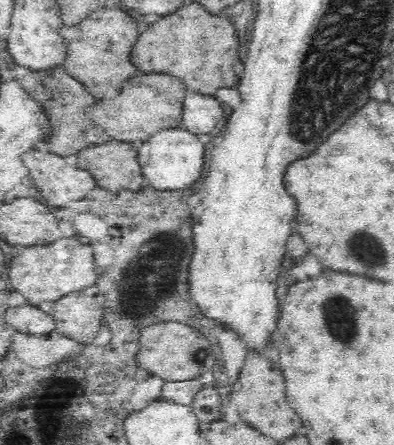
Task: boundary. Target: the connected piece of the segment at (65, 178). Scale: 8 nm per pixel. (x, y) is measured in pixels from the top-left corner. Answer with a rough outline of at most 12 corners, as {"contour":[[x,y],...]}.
{"contour":[[31,150],[25,166],[51,206],[97,188],[87,170],[57,154]]}

